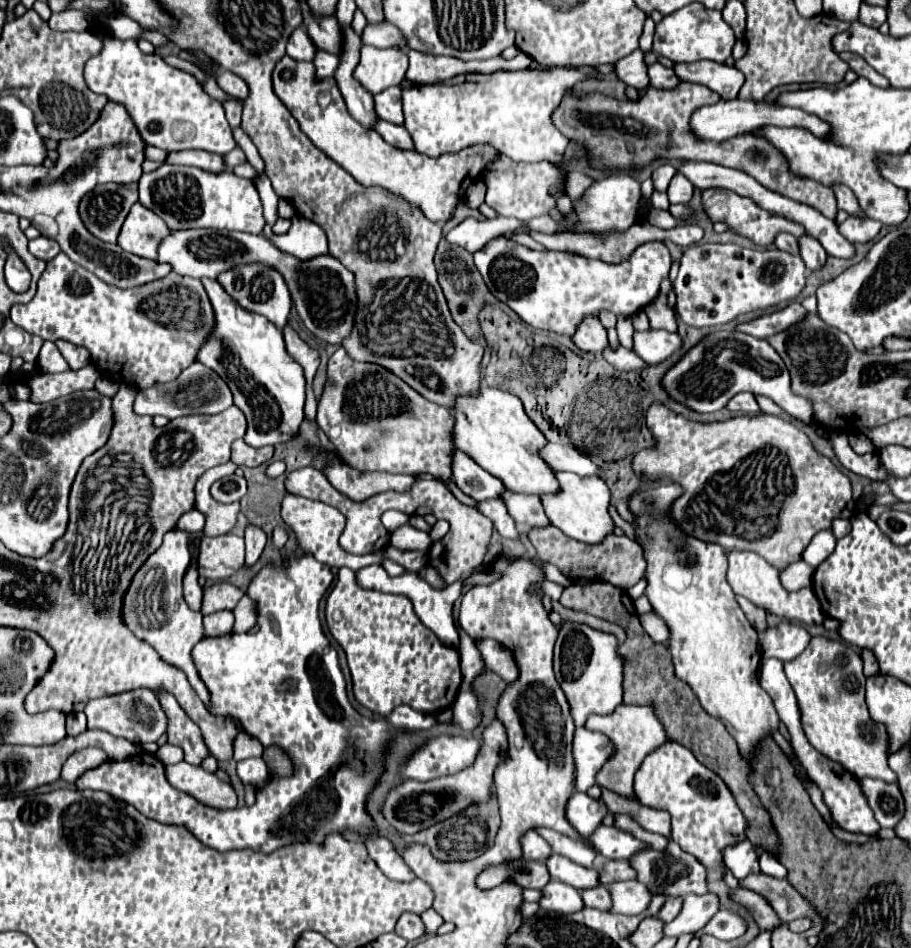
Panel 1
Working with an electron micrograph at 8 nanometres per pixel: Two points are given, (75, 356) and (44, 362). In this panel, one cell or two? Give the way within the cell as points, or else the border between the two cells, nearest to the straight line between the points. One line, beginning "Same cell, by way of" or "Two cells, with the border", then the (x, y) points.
Two cells, with the border (55, 342), (57, 349), (59, 349), (61, 355), (63, 355), (63, 357), (65, 358), (65, 361), (67, 361), (67, 363), (69, 364), (70, 370)

